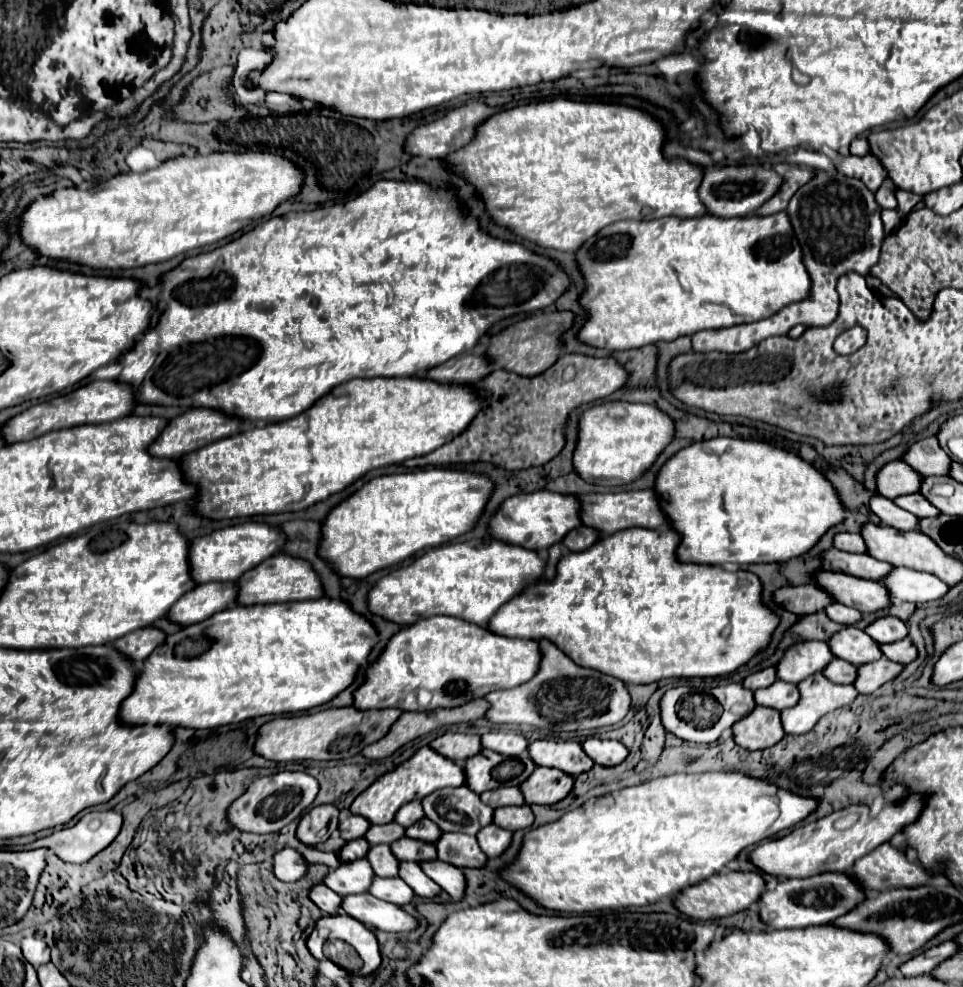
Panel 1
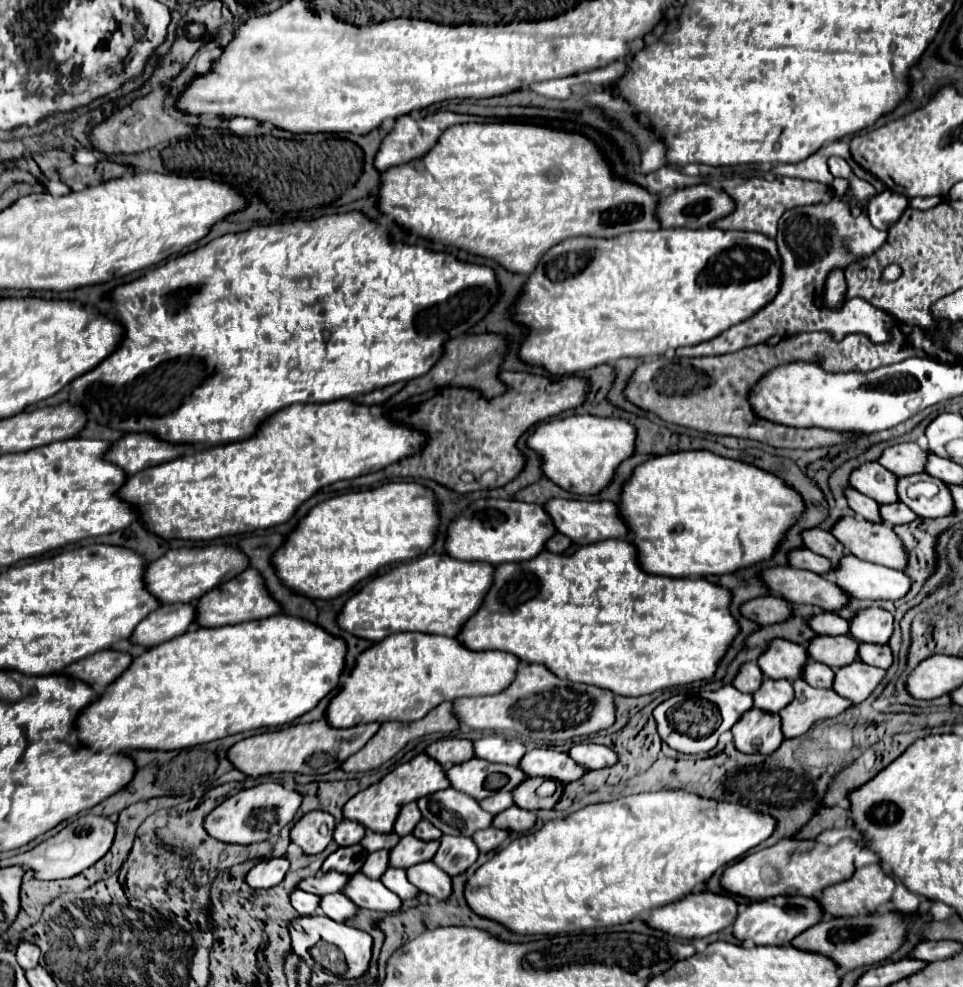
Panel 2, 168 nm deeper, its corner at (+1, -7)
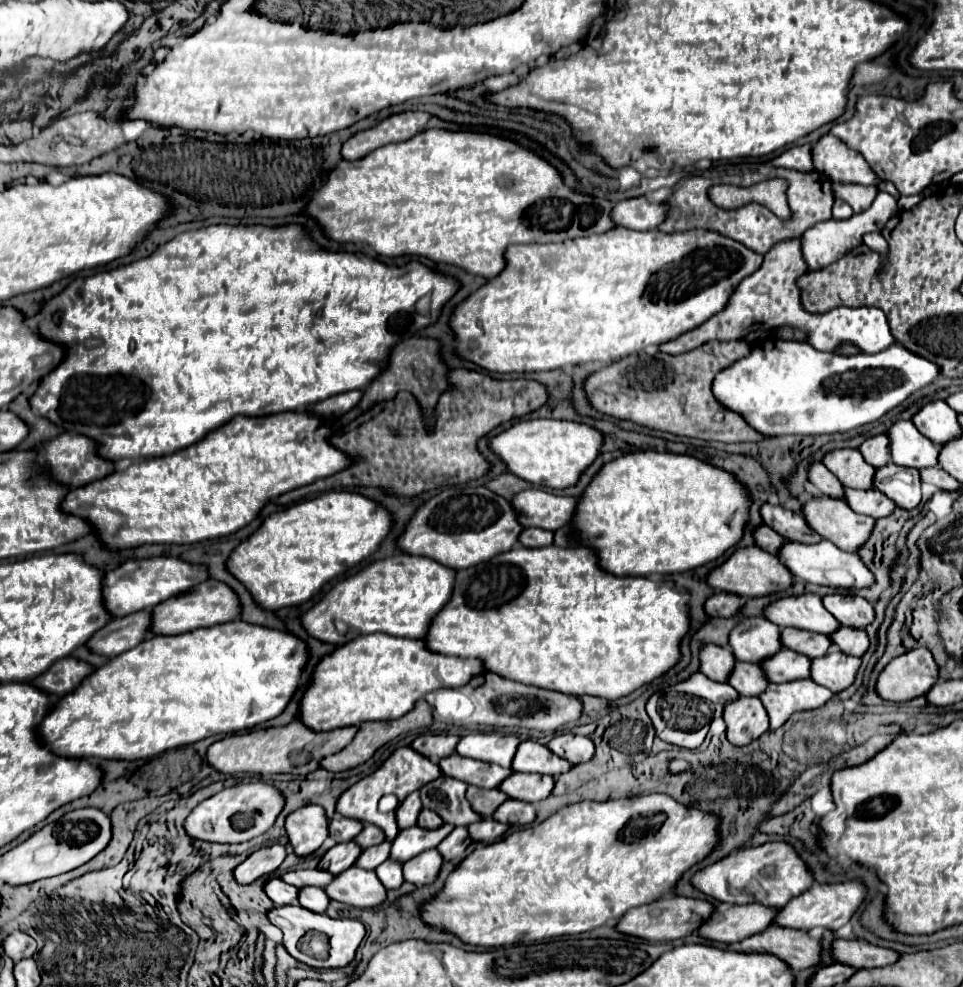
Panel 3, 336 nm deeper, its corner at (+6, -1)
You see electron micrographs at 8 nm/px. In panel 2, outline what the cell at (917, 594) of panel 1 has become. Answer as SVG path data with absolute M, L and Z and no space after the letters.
M846 555L836 569L836 583L846 589L856 599L902 599L912 581L904 571L890 569L884 565L874 565L860 561L854 555Z

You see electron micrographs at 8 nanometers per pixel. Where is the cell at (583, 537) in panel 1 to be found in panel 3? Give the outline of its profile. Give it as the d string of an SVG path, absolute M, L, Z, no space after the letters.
M525 529L519 533L519 543L523 547L547 547L553 543L553 531Z

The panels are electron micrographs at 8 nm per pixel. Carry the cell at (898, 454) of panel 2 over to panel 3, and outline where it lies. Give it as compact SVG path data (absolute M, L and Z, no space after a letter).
M873 435L869 439L865 439L859 445L859 453L863 455L863 459L867 463L871 463L873 467L883 467L885 463L889 463L889 449L887 449L887 437L885 435Z

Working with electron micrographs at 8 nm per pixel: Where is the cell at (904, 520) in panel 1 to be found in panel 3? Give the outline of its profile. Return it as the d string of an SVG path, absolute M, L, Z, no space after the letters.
M815 461L815 463L809 467L807 477L809 477L809 481L811 481L823 495L843 499L843 485L839 483L839 479L837 479L823 463L817 463L817 461Z

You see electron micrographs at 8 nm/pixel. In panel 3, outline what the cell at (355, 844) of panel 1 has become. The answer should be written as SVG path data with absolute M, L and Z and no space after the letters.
M341 843L335 845L333 849L329 849L323 859L319 861L319 869L329 871L333 875L339 875L341 871L353 867L353 863L357 861L357 857L361 855L361 847L357 847L357 843Z

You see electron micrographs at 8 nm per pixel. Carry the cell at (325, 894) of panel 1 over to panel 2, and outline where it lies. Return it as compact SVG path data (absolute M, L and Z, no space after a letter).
M296 889L292 895L292 905L294 909L300 913L300 915L314 915L320 907L320 897L318 895L312 895L312 893L306 893L302 889Z

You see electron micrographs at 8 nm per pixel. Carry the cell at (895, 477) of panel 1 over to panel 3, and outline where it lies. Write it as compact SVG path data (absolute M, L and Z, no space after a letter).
M833 449L825 453L823 465L851 489L873 489L873 471L857 449Z

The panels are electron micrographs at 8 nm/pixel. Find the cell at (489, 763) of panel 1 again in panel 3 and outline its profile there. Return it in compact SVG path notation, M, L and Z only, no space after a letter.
M457 753L445 757L439 761L439 767L445 775L461 779L469 785L477 785L477 787L497 787L501 783L501 779L505 779L507 775L511 775L511 771L505 771L497 765L489 765L483 761L473 761L467 757L461 757Z

